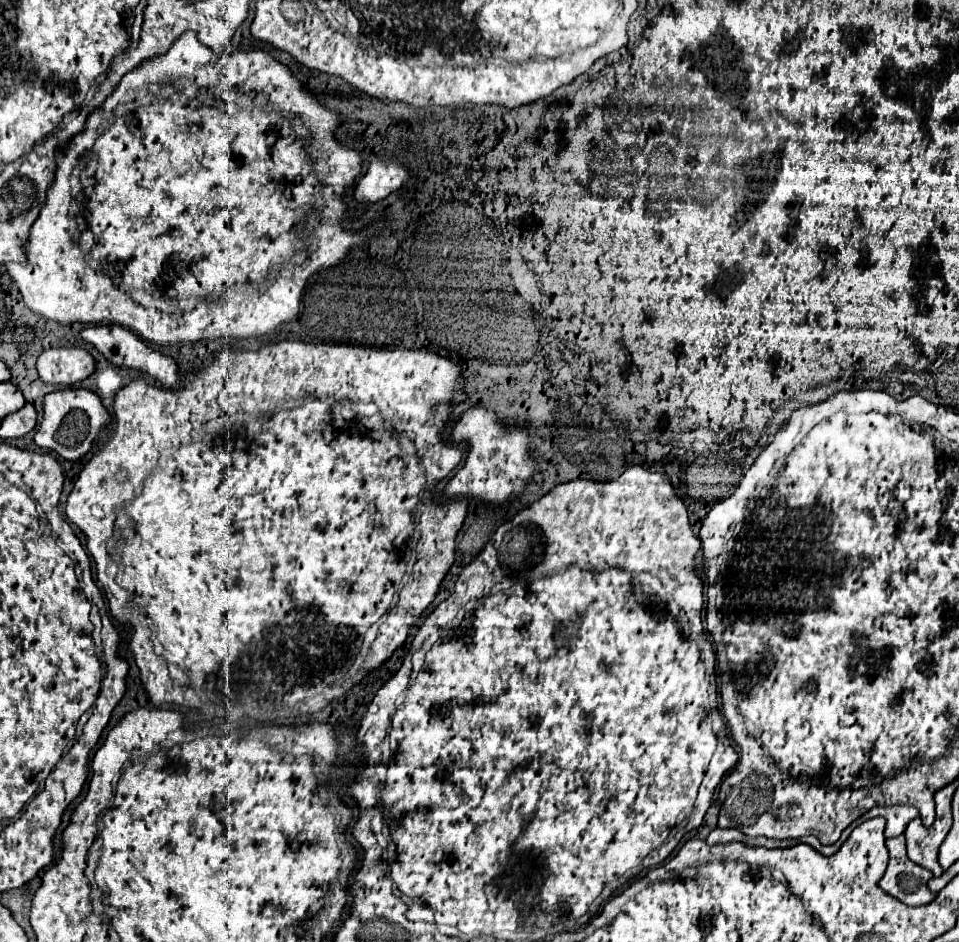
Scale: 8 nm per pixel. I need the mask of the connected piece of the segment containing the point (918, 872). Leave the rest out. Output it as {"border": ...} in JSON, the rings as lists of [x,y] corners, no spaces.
{"border":[[[904,835],[888,839],[886,845],[890,851],[890,863],[884,877],[880,879],[880,887],[888,895],[900,899],[902,903],[910,903],[910,905],[930,903],[936,897],[926,887],[928,881],[932,879],[932,873],[908,859]]]}

